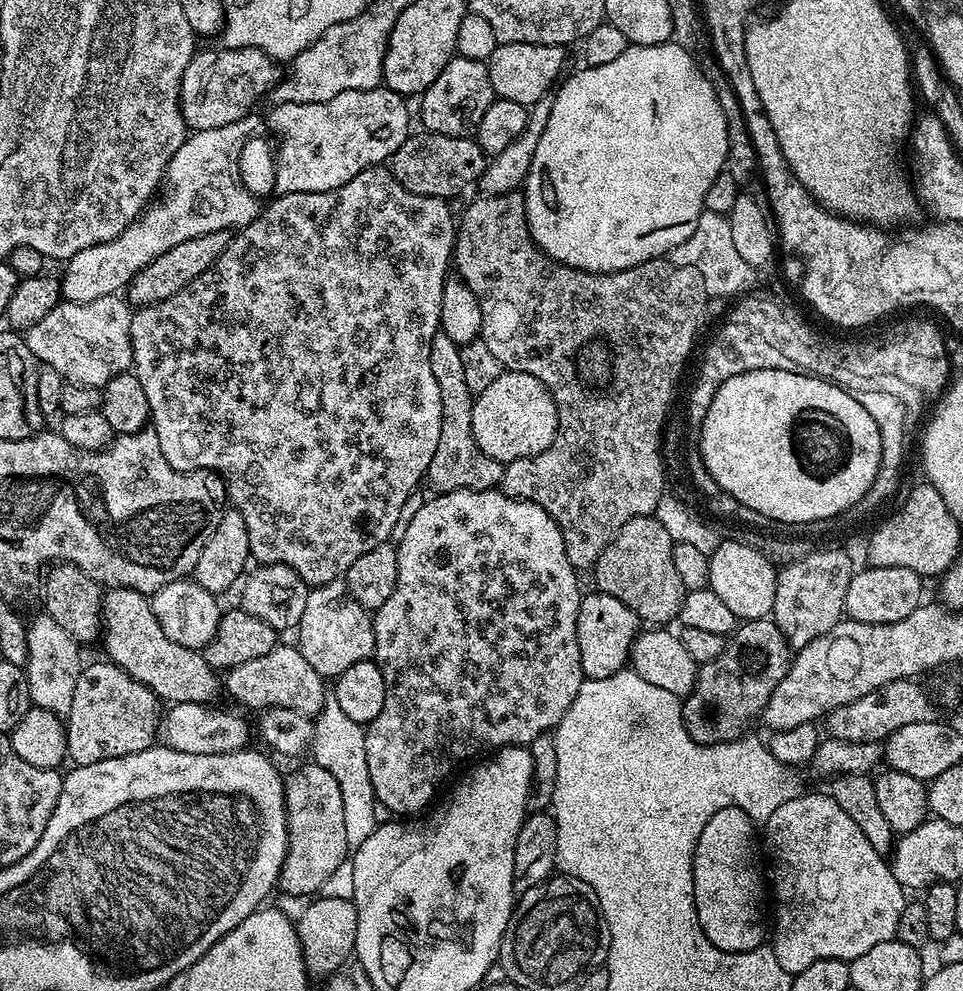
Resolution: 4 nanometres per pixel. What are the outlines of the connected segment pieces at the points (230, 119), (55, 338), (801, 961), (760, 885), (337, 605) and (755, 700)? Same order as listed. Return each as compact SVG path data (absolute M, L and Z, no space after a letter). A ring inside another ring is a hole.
M217 48L199 49L180 83L180 109L191 131L217 129L245 119L256 99L267 97L282 75L281 65L260 48Z
M119 295L94 298L85 304L61 302L38 326L28 329L26 339L37 361L58 370L67 383L103 389L110 378L132 368L132 313L127 299Z
M812 792L809 796L808 793L802 794L790 802L782 802L782 806L778 806L778 810L774 810L774 814L770 814L770 818L763 825L762 840L766 845L767 859L768 856L772 859L772 868L770 864L770 892L771 895L772 892L776 895L776 925L773 928L771 925L770 928L770 947L778 958L778 966L782 966L782 970L795 974L806 970L806 966L814 966L814 962L819 960L851 962L857 960L862 954L866 954L866 950L878 946L878 942L896 939L898 918L902 915L906 903L906 897L904 897L906 896L906 889L894 878L889 861L880 856L878 850L874 850L874 846L870 846L866 834L862 834L862 830L858 830L858 822L853 822L842 811L842 806L838 806L838 802L834 802L831 794L824 793L823 796L820 792Z
M743 807L718 810L718 814L706 822L706 830L702 830L698 838L692 859L692 897L696 903L698 922L706 938L710 938L718 950L749 952L765 943L766 868L760 865L760 856L762 860L757 825Z
M337 578L325 584L315 585L306 598L306 610L295 629L295 643L300 649L302 658L318 670L325 678L340 676L354 662L371 660L375 657L373 613L370 613L348 594L348 585Z
M746 620L727 637L722 654L714 662L699 665L696 685L683 697L684 725L699 744L725 744L749 731L752 719L763 713L774 686L786 678L794 649L775 620Z

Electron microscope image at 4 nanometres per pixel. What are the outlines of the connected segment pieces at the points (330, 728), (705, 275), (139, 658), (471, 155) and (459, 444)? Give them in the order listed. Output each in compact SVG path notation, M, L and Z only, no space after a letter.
M335 698L324 701L324 709L314 724L312 743L310 745L311 759L322 770L330 770L338 782L338 790L342 790L342 819L346 822L346 842L349 849L355 850L370 838L375 830L378 817L378 801L374 794L374 786L370 778L370 770L366 766L366 738L365 725L353 722L338 706Z
M707 210L698 218L698 226L694 226L694 234L690 234L686 242L670 250L666 258L674 266L690 266L698 270L698 274L702 274L702 282L709 296L739 297L747 289L744 287L747 286L748 279L754 276L753 268L743 261L738 250L734 250L728 217Z
M108 588L104 593L104 615L102 617L102 645L109 661L117 664L130 678L142 682L155 693L161 702L169 705L182 702L211 705L214 700L222 696L222 676L217 669L206 662L203 651L178 646L178 642L170 642L162 626L158 626L158 618L154 618L154 610L149 597L143 592L135 592L129 588Z
M420 130L420 133L409 135L404 145L390 157L390 167L394 178L406 190L423 196L443 196L453 198L463 188L477 183L489 157L480 151L475 139L463 136L447 136L437 132Z
M437 332L434 342L430 342L430 370L434 379L438 381L438 395L442 398L442 434L438 434L438 450L434 450L434 458L430 458L430 466L426 477L426 484L433 489L433 493L453 492L454 490L490 490L499 489L504 482L504 464L490 458L474 442L472 429L472 401L474 394L470 386L466 386L466 373L462 366L461 345L450 342L444 332Z

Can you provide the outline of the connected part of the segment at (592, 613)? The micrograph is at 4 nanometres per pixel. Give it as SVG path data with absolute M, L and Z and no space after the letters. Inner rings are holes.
M599 590L581 595L578 606L578 654L587 679L610 678L610 674L625 671L632 655L632 644L642 631L642 621L618 598Z

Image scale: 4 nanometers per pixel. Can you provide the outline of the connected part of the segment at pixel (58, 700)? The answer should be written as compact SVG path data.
M39 614L28 624L28 662L26 671L30 698L33 705L42 710L50 710L55 716L67 717L70 702L74 702L74 686L78 682L78 674L82 667L80 660L81 645L77 644L54 618L47 614Z

